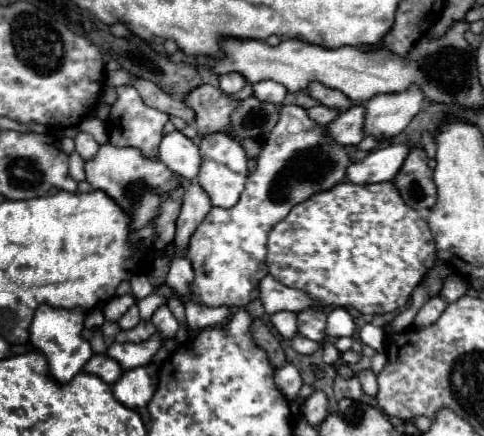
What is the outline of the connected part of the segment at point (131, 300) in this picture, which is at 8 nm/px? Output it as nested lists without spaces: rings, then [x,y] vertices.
[[[123,295],[123,297],[113,297],[107,305],[105,305],[103,313],[105,319],[109,321],[117,321],[121,315],[125,314],[125,311],[135,305],[135,297],[133,295]]]

